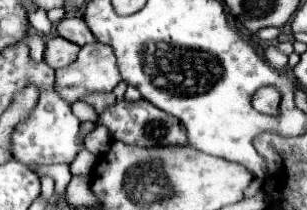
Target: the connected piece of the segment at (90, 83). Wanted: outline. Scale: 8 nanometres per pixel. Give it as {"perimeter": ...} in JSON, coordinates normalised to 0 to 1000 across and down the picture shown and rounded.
{"perimeter":[[[336,205],[270,214],[251,281],[179,338],[186,433],[225,490],[257,481],[303,438],[358,438],[394,386],[381,300],[368,290],[368,233]]]}

